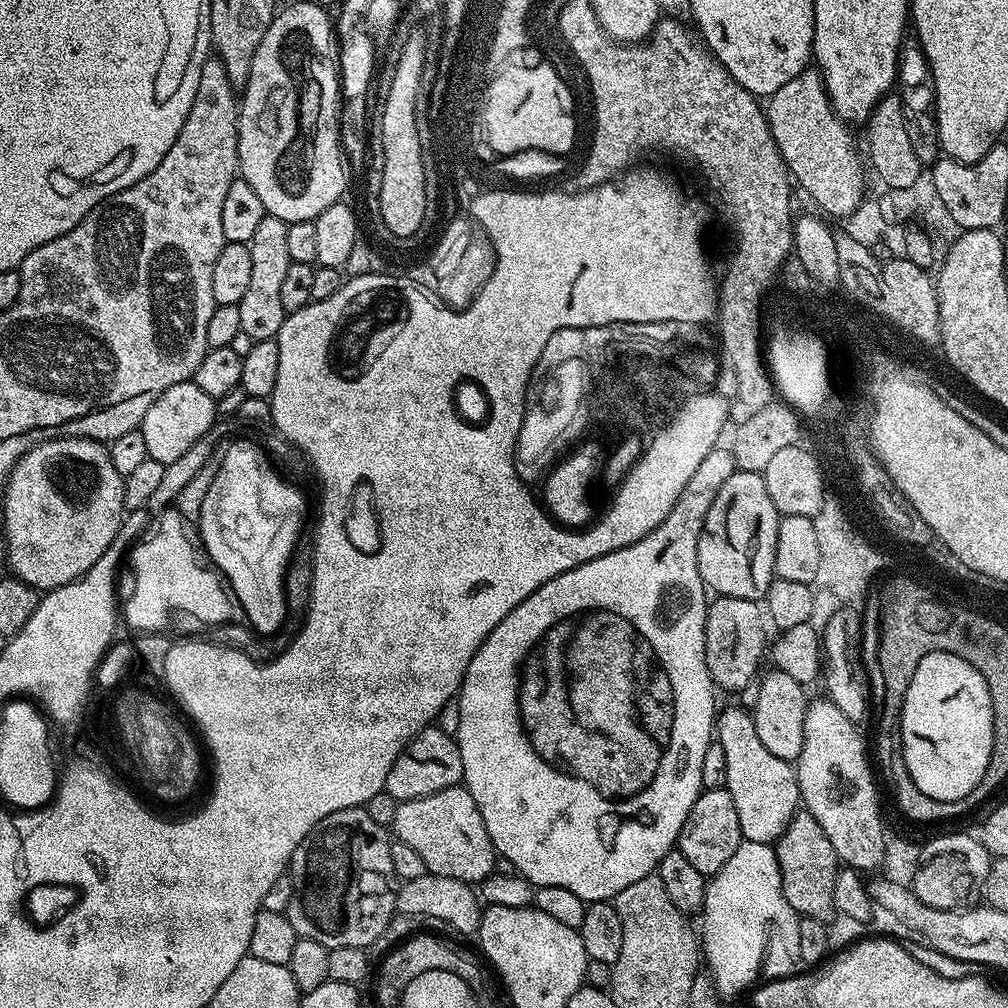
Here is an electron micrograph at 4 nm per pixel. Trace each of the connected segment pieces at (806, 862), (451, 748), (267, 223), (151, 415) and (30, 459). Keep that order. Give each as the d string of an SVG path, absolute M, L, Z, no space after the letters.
M800 810L792 817L790 826L786 826L786 830L780 835L774 847L786 902L790 902L790 906L800 916L818 918L825 922L831 921L831 916L837 915L834 882L838 861L834 846L830 846L830 838L826 838L826 830L818 826L818 822L809 812Z
M429 726L404 747L402 754L398 754L394 766L390 766L390 774L386 774L384 791L398 802L413 800L438 794L438 790L457 787L463 779L462 754L456 744L456 737L446 734L439 726Z
M265 214L262 222L254 229L254 238L247 243L248 249L250 250L251 263L250 283L246 289L246 294L242 294L242 298L238 304L238 315L242 321L240 330L245 331L254 341L275 340L284 325L284 317L286 314L282 310L282 281L286 270L290 270L290 266L292 265L286 239L288 226L289 221L278 218L277 216Z
M192 380L182 382L178 386L170 386L156 401L150 410L146 410L146 418L140 424L142 438L146 438L146 450L149 460L157 460L164 465L178 462L206 430L214 427L218 420L216 400L206 390L202 390Z
M66 436L36 444L12 468L8 484L2 489L2 496L4 496L4 536L8 539L8 564L12 567L9 568L11 575L26 581L29 586L37 590L60 588L64 584L71 584L73 580L79 580L84 573L92 569L94 562L98 562L98 558L102 558L102 554L106 554L106 550L114 542L126 515L124 477L118 474L118 470L114 470L114 462L110 462L107 447L101 441L87 440L81 436Z

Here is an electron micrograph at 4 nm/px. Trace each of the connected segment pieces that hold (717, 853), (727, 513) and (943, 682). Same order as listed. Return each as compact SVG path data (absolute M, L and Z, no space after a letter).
M727 787L704 788L694 806L690 806L690 814L686 814L678 850L686 854L694 870L701 872L705 878L711 878L722 870L722 866L726 866L726 862L730 862L730 858L734 858L734 850L738 850L743 840L742 826L738 826L738 810Z
M737 470L726 481L726 486L718 490L718 498L714 498L714 506L710 506L710 514L706 514L706 522L698 538L698 570L705 589L711 590L716 596L763 601L776 571L774 558L780 517L774 502L770 502L770 494L766 494L766 482L763 475L759 472Z
M926 654L910 678L898 729L900 751L914 786L942 802L971 796L988 769L993 738L994 714L986 678L956 654Z

